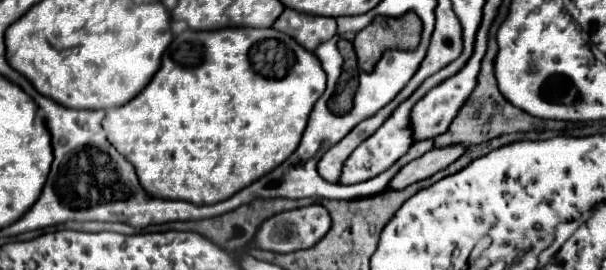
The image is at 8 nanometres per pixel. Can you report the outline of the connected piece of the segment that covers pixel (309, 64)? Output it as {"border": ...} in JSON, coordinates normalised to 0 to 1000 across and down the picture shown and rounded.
{"border":[[[365,104],[365,111],[345,111],[345,119],[305,111],[295,133],[289,133],[282,170],[272,185],[266,252],[259,259],[252,296],[206,393],[177,407],[170,437],[170,474],[177,489],[177,519],[190,548],[196,548],[196,570],[203,570],[223,615],[223,637],[236,696],[249,726],[276,733],[276,741],[305,741],[315,756],[355,756],[355,748],[381,733],[398,696],[444,644],[450,622],[457,622],[464,600],[470,600],[487,563],[487,548],[493,541],[497,496],[507,467],[510,415],[517,407],[520,378],[530,363],[536,333],[536,296],[540,289],[536,289],[526,215],[520,215],[517,193],[507,193],[500,170],[493,170],[480,133],[457,119],[454,104]]]}

